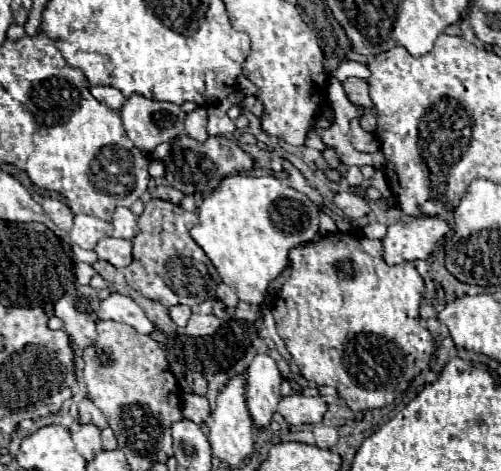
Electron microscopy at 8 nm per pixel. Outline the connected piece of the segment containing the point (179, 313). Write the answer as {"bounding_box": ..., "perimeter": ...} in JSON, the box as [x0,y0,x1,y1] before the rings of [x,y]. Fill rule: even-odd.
{"bounding_box":[170,306,192,328],"perimeter":[[[172,306],[172,308],[170,308],[170,318],[172,318],[178,326],[182,326],[182,328],[186,326],[190,314],[192,314],[192,310],[190,310],[188,306]]]}

